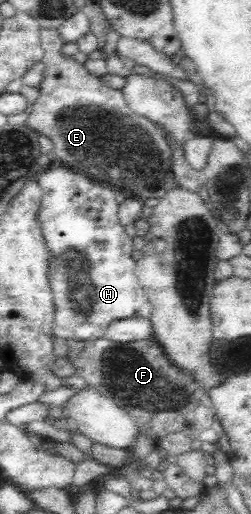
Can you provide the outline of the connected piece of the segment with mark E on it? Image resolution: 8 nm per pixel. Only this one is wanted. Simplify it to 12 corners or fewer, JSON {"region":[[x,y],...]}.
{"region":[[42,26],[25,123],[55,155],[135,198],[178,183],[161,130],[122,91],[67,71]]}

